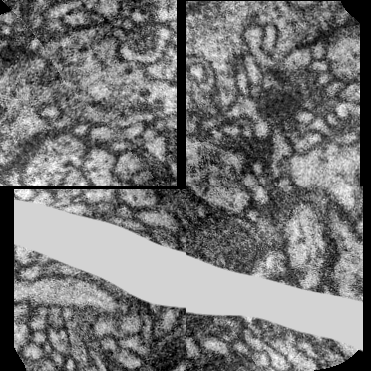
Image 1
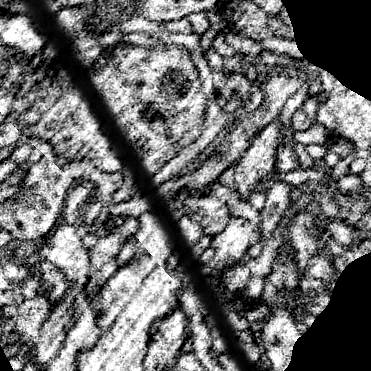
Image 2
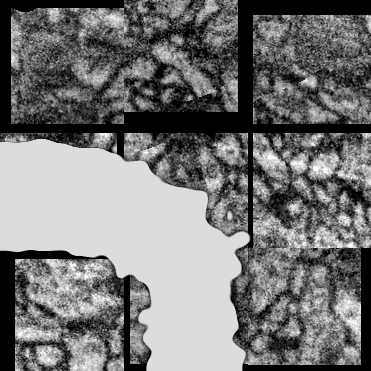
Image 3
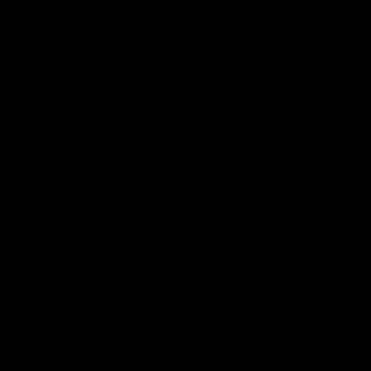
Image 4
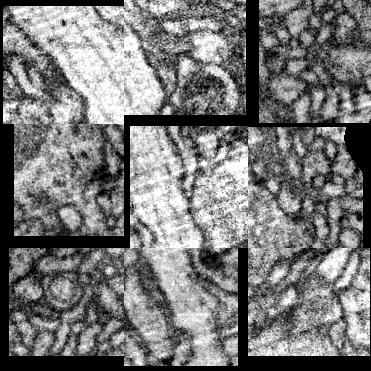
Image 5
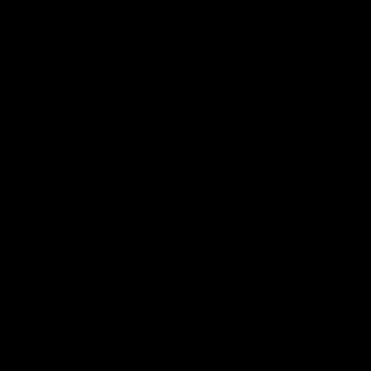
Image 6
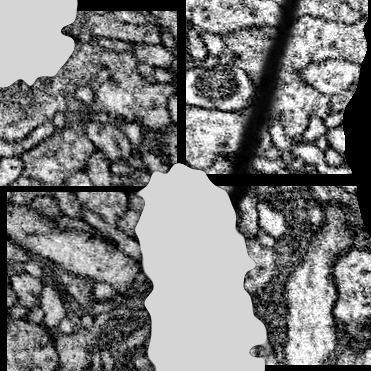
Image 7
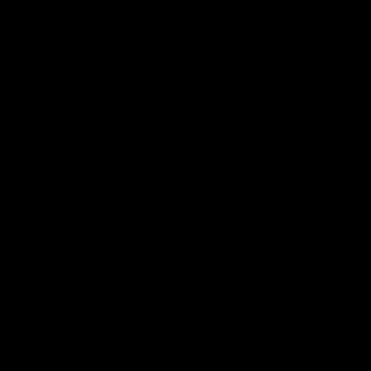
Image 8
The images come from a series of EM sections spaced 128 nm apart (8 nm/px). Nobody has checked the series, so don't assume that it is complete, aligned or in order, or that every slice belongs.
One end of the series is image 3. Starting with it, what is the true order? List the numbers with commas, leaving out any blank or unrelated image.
3, 5, 2, 7, 1

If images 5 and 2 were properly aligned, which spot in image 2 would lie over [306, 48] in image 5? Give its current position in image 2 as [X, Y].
[3, 169]

